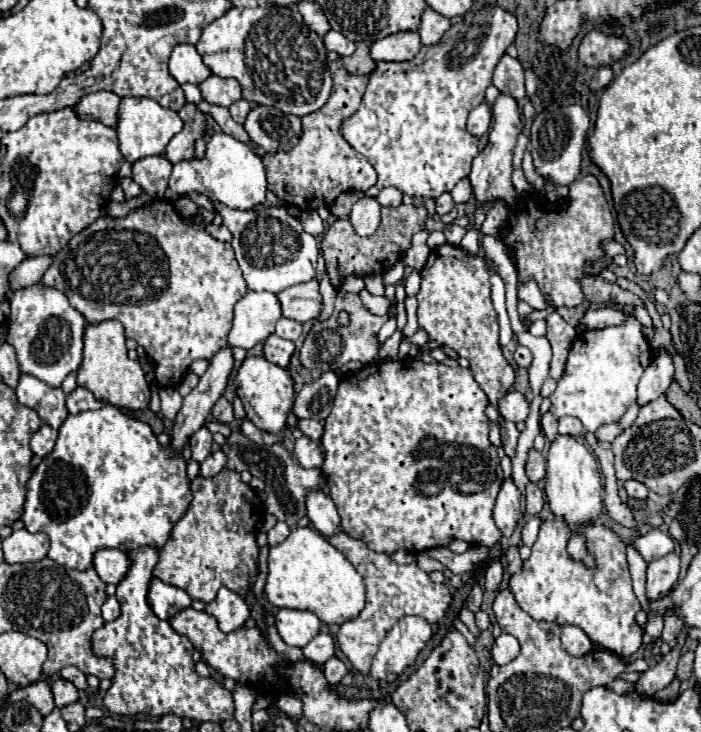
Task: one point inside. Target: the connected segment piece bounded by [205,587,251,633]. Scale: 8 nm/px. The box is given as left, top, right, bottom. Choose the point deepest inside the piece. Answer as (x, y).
(230, 609)

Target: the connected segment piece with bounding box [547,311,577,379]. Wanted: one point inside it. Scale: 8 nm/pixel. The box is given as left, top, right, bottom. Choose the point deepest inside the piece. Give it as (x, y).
(561, 335)

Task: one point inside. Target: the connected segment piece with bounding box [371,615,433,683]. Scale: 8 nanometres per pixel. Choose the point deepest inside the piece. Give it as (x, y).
(409, 635)

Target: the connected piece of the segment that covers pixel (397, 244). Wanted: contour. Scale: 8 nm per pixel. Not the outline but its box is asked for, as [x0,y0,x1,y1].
[321,205,427,287]

